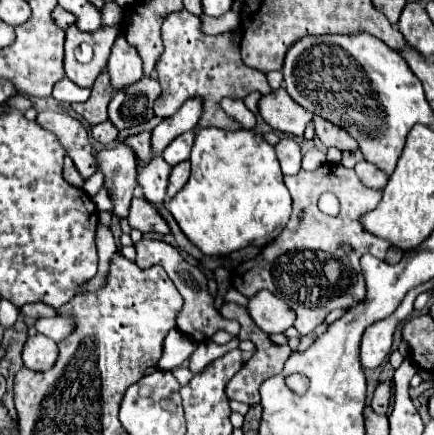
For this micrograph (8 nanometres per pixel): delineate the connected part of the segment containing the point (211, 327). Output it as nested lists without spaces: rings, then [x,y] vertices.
[[[140,239],[140,243],[134,245],[136,247],[136,265],[138,267],[152,267],[154,263],[162,265],[164,271],[168,273],[168,277],[172,279],[172,283],[176,285],[176,289],[180,291],[180,295],[184,297],[184,307],[180,309],[178,317],[176,317],[176,325],[178,329],[184,333],[184,335],[190,335],[190,337],[196,337],[196,341],[208,341],[216,331],[224,329],[228,331],[230,335],[238,335],[240,331],[240,325],[234,323],[234,321],[228,321],[224,319],[220,313],[216,313],[214,309],[214,299],[212,295],[208,293],[208,287],[206,287],[206,277],[204,273],[198,269],[198,267],[192,267],[188,261],[182,259],[182,255],[178,253],[178,249],[174,249],[172,245],[164,243],[164,241],[150,241],[150,239]]]

